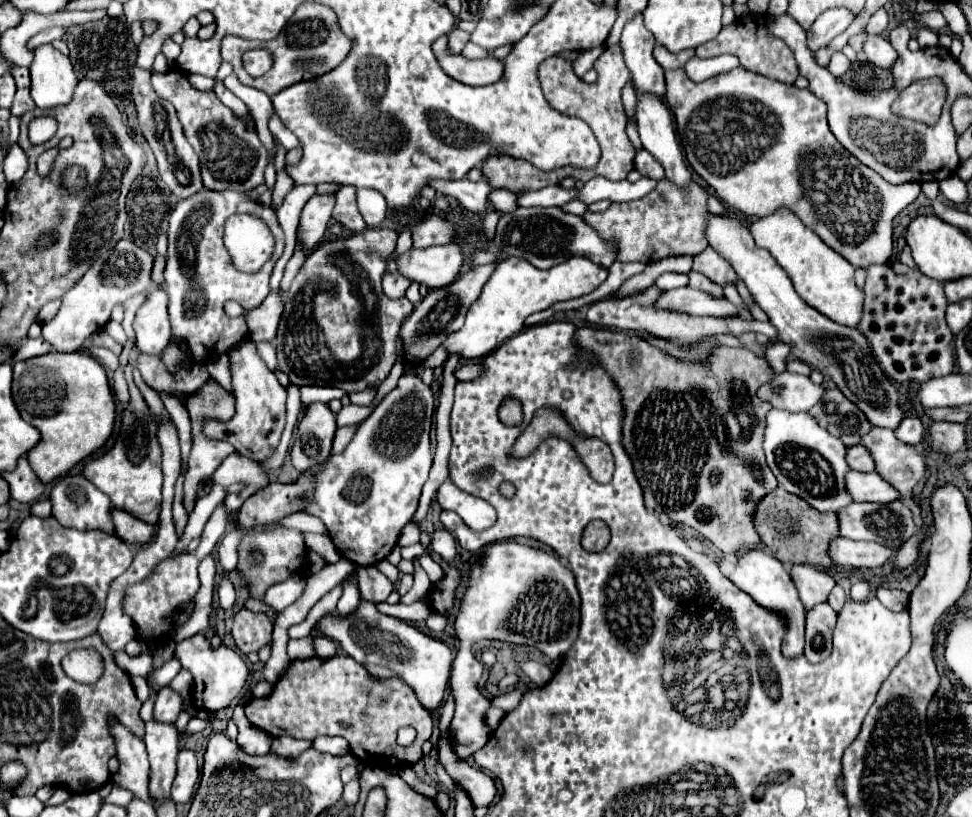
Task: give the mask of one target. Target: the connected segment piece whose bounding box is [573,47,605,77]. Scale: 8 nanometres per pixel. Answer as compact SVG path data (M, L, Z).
M595 47L595 49L591 49L591 51L581 51L581 53L579 53L579 57L573 61L577 77L583 77L583 75L593 67L593 63L599 59L599 55L603 53L603 49L605 49L605 47Z

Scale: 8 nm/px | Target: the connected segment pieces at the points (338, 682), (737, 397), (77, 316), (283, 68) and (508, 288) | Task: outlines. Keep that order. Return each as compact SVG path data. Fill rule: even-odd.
M347 655L291 661L273 691L263 699L249 701L245 713L255 727L273 737L289 735L297 739L315 739L317 735L341 735L349 741L351 753L363 765L381 765L381 769L395 769L403 763L415 765L423 757L423 743L433 733L431 713L419 703L417 695L403 679L375 679L361 663ZM341 721L351 723L351 727L341 727ZM403 725L417 729L417 739L409 747L397 745L397 731Z
M581 327L577 345L583 355L597 355L621 389L625 407L623 447L643 487L645 507L657 513L665 511L673 521L701 531L723 553L757 547L761 539L753 525L755 509L765 495L777 489L777 479L767 467L763 451L765 417L771 411L771 403L757 397L757 389L775 377L767 359L757 357L749 349L717 347L709 363L683 363L667 357L645 339L597 327Z
M121 239L113 247L113 251L107 251L103 257L99 257L93 267L77 281L77 285L69 293L65 293L57 317L43 325L43 339L53 347L53 351L81 349L87 337L105 327L111 309L117 303L127 301L129 297L133 297L133 293L151 289L151 267L153 257L145 249L137 247L129 239Z
M301 3L297 7L297 11L293 13L293 17L289 19L289 23L281 29L281 33L271 39L271 41L251 41L251 39L241 39L235 35L227 35L221 43L221 57L223 61L229 61L235 69L235 75L239 77L239 81L243 85L251 85L255 89L265 91L267 95L275 95L283 89L287 89L289 85L301 83L301 81L311 81L315 77L321 77L329 71L333 71L351 51L351 39L339 29L337 25L337 33L335 33L335 11L327 5L319 5L319 3ZM261 45L269 45L269 51L275 57L273 69L259 79L249 77L249 73L245 73L243 65L241 65L241 55L249 49L257 49Z
M507 257L499 265L499 269L491 273L479 299L469 307L463 329L453 333L453 337L445 341L445 347L451 353L461 353L463 359L481 359L497 349L497 345L505 343L509 337L515 337L525 327L525 319L529 315L543 311L553 303L587 295L597 289L605 281L605 277L607 269L595 265L591 259L585 257L567 259L565 263L555 265L547 271L533 267L525 259Z

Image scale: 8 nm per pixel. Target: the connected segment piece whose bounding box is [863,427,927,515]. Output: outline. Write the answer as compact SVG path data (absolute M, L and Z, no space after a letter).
M871 427L871 431L863 437L863 445L869 447L869 451L873 455L875 471L881 473L881 477L885 477L901 493L901 501L905 501L907 505L911 505L913 513L919 515L921 509L919 509L917 503L913 503L911 489L925 477L925 469L927 469L925 455L921 451L917 451L915 445L899 441L891 429L881 429L881 427Z

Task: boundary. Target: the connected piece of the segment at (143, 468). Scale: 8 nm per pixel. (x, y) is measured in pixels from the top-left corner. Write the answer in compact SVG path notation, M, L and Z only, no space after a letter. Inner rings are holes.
M129 377L129 393L131 393L131 403L129 407L123 409L123 423L121 423L121 433L117 435L117 441L111 451L105 455L91 459L83 475L105 495L109 495L111 503L115 509L127 511L147 523L157 523L159 517L159 505L161 505L161 487L163 487L163 473L161 473L161 449L157 449L157 439L155 439L155 429L151 421L151 411L147 403L143 401L139 389ZM145 503L155 503L155 511L149 515L141 513L141 507Z

